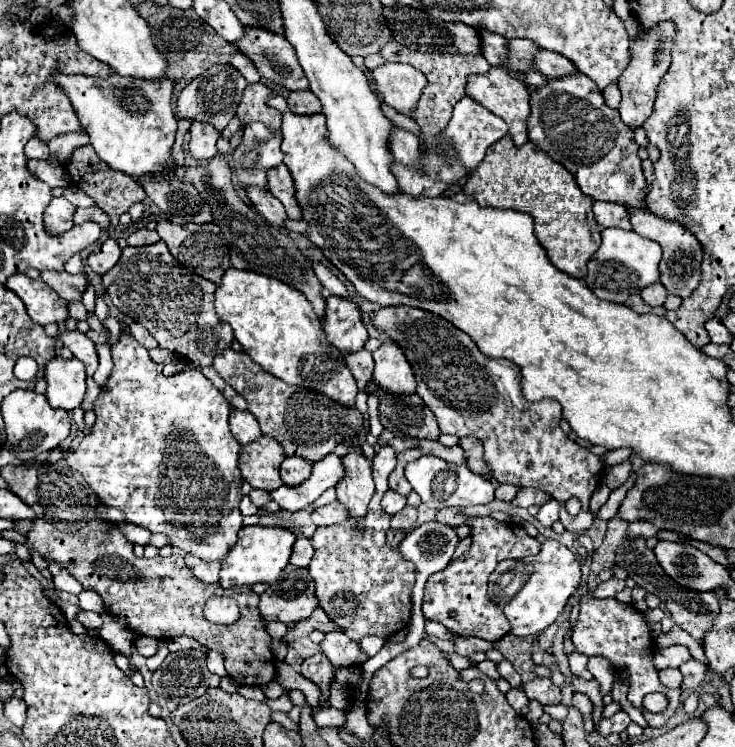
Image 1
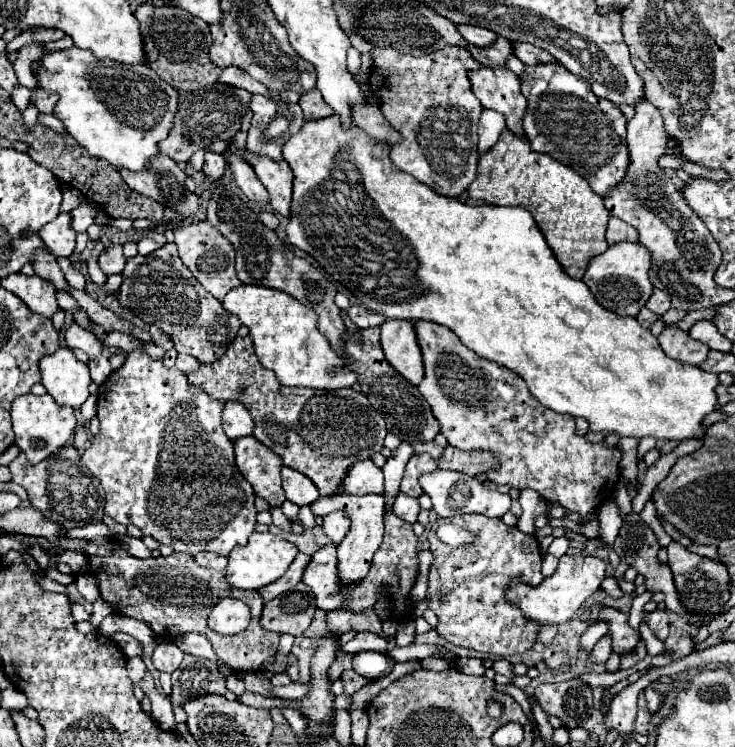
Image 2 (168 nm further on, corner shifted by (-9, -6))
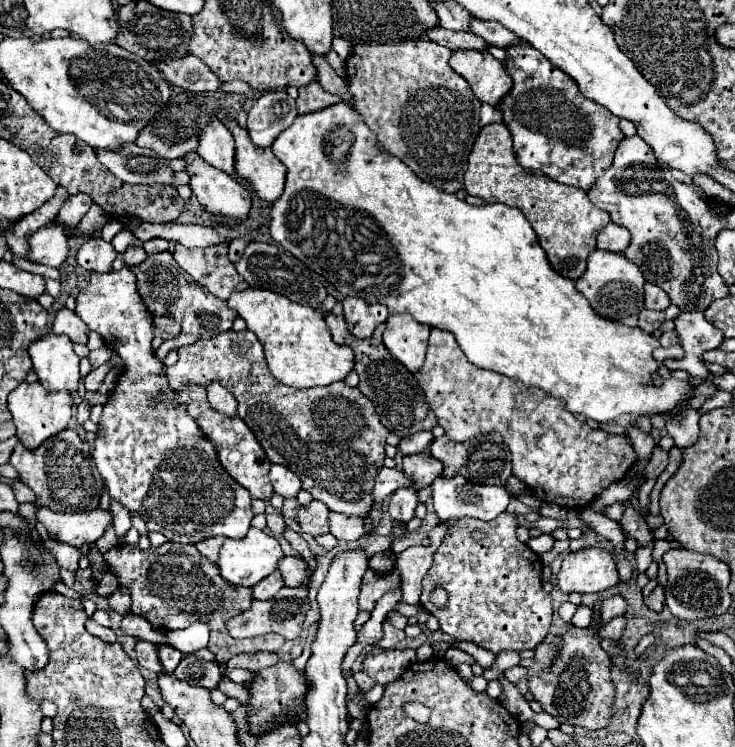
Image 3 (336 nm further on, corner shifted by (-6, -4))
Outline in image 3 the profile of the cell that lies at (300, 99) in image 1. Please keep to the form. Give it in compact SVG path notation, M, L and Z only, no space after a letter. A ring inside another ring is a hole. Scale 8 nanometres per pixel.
M316 80L310 82L308 86L300 88L300 94L296 98L298 104L298 114L308 114L308 112L318 112L322 108L328 108L336 102L342 102L340 96L326 92Z

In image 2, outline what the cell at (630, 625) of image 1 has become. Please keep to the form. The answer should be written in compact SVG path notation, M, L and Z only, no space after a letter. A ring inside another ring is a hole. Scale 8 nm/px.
M605 606L599 612L599 622L607 622L607 626L609 626L607 636L611 638L611 646L613 646L615 654L625 656L625 654L635 652L637 644L641 642L641 634L639 634L639 630L633 630L629 626L627 614L623 614L611 606Z

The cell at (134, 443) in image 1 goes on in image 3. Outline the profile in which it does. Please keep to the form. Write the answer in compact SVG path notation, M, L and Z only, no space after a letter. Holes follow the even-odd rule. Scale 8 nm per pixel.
M124 266L118 272L108 274L90 274L88 284L76 296L76 310L82 322L104 338L106 346L114 350L120 358L124 358L124 370L116 384L116 390L110 394L110 402L102 412L102 434L96 438L96 446L92 452L92 460L106 480L108 492L114 500L122 502L128 510L140 512L148 530L162 532L170 542L196 544L208 536L226 536L226 538L242 538L250 522L254 518L250 510L250 494L246 488L236 484L224 468L220 468L216 448L202 436L196 422L186 414L184 406L174 406L174 390L168 386L168 380L160 374L164 364L156 360L152 350L154 338L154 322L146 304L142 302L136 288L136 274L130 266ZM158 398L168 398L158 402ZM156 404L156 406L150 406Z

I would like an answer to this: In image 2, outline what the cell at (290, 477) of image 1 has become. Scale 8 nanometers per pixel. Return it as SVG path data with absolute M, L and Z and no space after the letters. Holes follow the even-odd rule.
M285 466L281 470L281 478L283 478L283 490L287 494L287 500L295 502L297 506L311 504L319 498L319 488L315 488L315 484L305 474L299 474L297 470Z

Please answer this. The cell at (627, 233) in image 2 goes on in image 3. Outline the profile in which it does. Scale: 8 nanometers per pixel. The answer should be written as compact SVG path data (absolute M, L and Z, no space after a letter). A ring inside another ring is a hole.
M608 224L596 238L596 248L598 250L608 250L608 252L616 252L616 254L622 254L624 248L628 248L630 244L630 232L620 228L618 224Z

